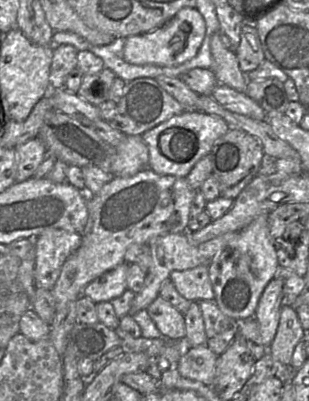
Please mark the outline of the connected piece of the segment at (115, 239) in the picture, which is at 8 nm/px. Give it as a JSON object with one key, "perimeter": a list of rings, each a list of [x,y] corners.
{"perimeter":[[[150,167],[131,177],[114,177],[87,203],[88,219],[81,233],[82,243],[63,263],[60,275],[50,290],[55,300],[56,314],[67,303],[82,296],[84,287],[94,279],[124,262],[127,248],[132,244],[148,244],[158,236],[187,232],[190,208],[194,196],[200,190],[191,188],[186,177],[159,175]]]}

